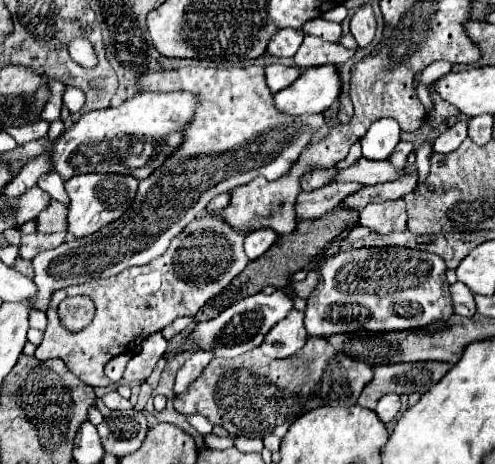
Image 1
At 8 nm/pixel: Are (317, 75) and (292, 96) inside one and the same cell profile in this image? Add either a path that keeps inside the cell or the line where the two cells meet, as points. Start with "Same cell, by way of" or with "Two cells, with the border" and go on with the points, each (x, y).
Same cell, by way of (305, 89)

